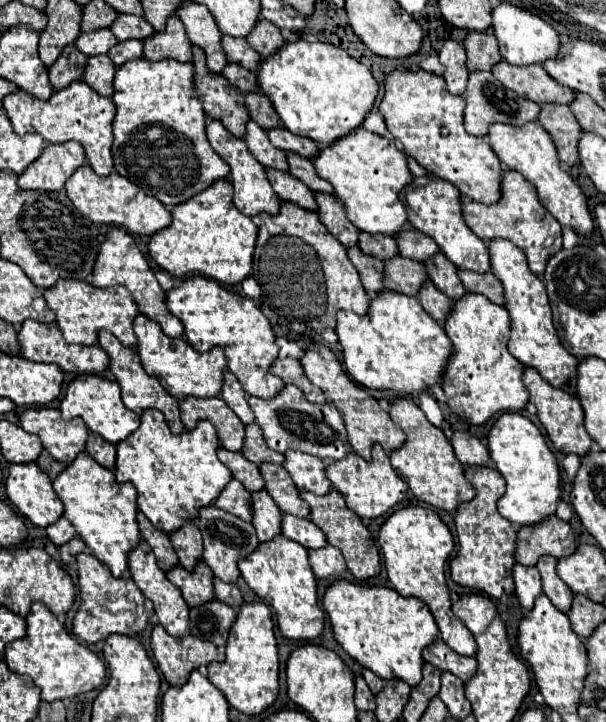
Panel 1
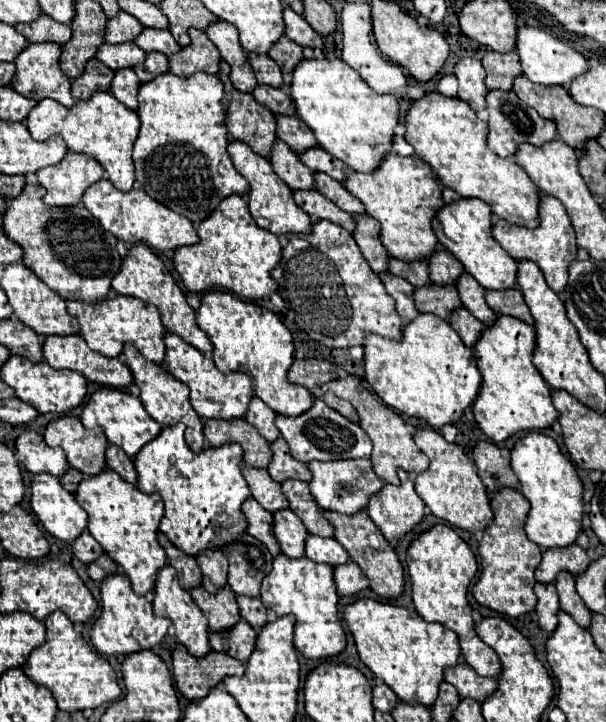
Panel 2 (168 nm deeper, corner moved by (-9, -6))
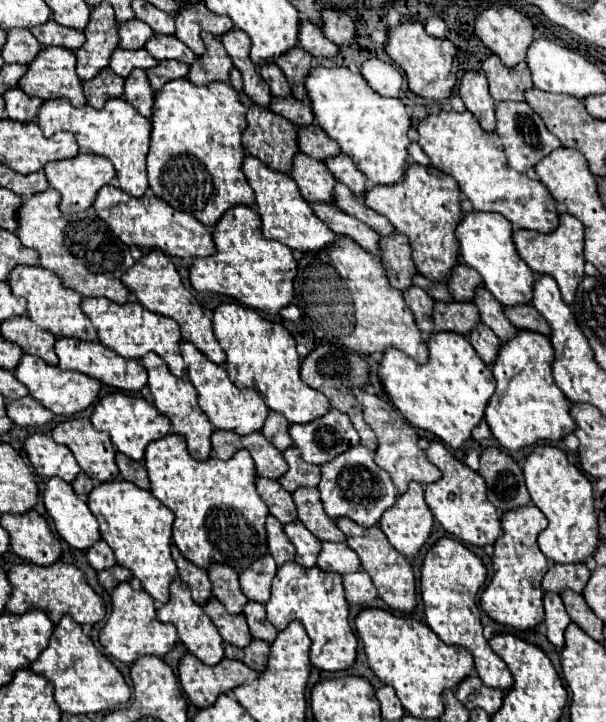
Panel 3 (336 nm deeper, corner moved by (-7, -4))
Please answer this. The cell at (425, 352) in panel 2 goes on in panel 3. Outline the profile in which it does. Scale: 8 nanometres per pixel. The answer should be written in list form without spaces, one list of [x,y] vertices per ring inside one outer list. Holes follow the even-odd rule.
[[[435,331],[427,341],[429,359],[417,365],[399,349],[387,349],[379,361],[377,375],[389,395],[393,407],[413,425],[439,437],[453,449],[459,449],[471,437],[471,429],[479,425],[485,405],[495,391],[491,369],[479,359],[465,335],[451,331]]]

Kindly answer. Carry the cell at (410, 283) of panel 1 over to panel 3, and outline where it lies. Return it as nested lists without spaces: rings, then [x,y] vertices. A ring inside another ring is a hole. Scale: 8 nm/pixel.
[[[435,301],[433,323],[439,331],[467,335],[479,323],[479,311],[471,301]]]

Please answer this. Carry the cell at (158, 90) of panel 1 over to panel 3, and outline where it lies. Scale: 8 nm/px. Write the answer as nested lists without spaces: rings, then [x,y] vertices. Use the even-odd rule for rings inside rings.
[[[187,79],[167,81],[167,85],[155,93],[155,109],[151,115],[151,145],[147,153],[149,191],[171,207],[197,217],[205,227],[213,227],[231,205],[251,205],[255,195],[241,171],[241,161],[245,157],[241,133],[245,125],[245,107],[229,83],[219,81],[203,87]]]

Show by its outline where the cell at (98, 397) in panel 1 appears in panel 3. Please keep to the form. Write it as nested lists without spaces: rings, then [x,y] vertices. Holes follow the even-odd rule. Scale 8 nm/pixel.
[[[109,393],[105,395],[91,413],[91,423],[95,429],[101,431],[109,431],[113,445],[117,447],[117,451],[125,453],[127,457],[131,457],[133,461],[141,461],[143,459],[143,451],[147,447],[147,443],[161,439],[169,433],[169,419],[165,415],[161,415],[153,403],[145,401],[143,397],[135,397],[131,393]]]

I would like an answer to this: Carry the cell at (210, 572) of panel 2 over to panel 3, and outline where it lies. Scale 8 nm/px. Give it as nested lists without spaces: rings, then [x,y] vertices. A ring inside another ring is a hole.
[[[211,563],[211,569],[207,569],[207,575],[211,577],[213,585],[213,597],[231,613],[241,613],[243,605],[247,603],[247,597],[241,593],[239,587],[239,575],[229,565],[215,565]]]

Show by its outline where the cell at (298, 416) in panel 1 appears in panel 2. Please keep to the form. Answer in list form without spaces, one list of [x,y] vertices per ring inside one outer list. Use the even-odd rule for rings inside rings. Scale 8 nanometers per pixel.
[[[315,399],[313,407],[309,411],[305,411],[305,415],[299,415],[299,417],[285,417],[285,415],[279,417],[277,415],[275,423],[281,431],[281,437],[289,443],[291,455],[301,463],[369,457],[371,449],[373,449],[371,439],[367,437],[367,433],[359,425],[351,423],[341,413],[327,407],[321,399]]]

